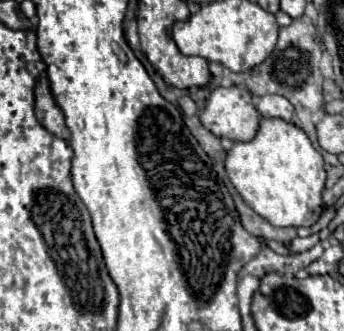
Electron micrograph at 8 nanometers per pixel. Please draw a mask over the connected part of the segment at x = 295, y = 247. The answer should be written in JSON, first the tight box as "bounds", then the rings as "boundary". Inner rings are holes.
{"bounds":[288,235,320,253],"boundary":[[[310,235],[310,237],[306,237],[306,239],[296,237],[296,239],[292,239],[292,241],[290,241],[288,251],[290,251],[290,253],[302,253],[302,251],[310,249],[312,245],[316,245],[318,241],[320,241],[320,237],[318,237],[318,235]]]}

